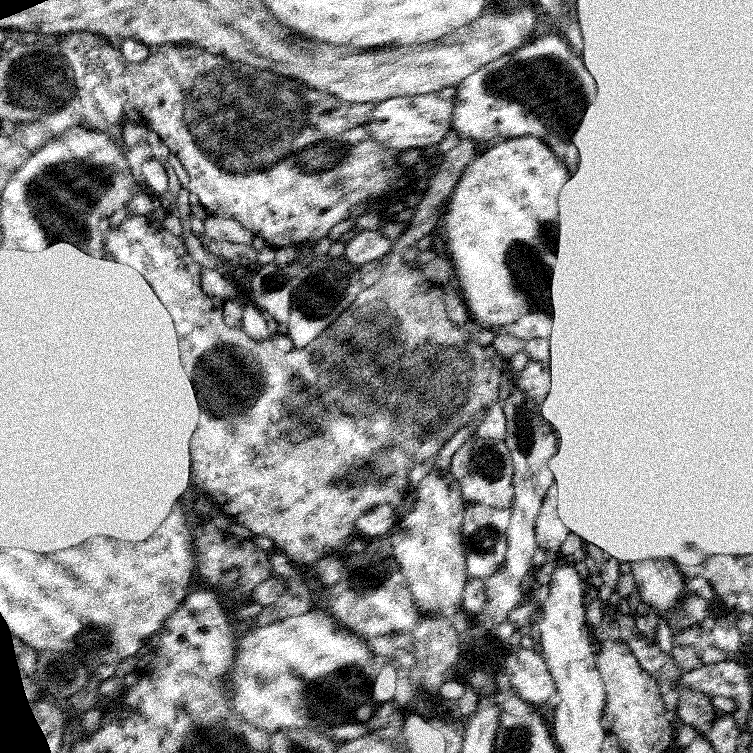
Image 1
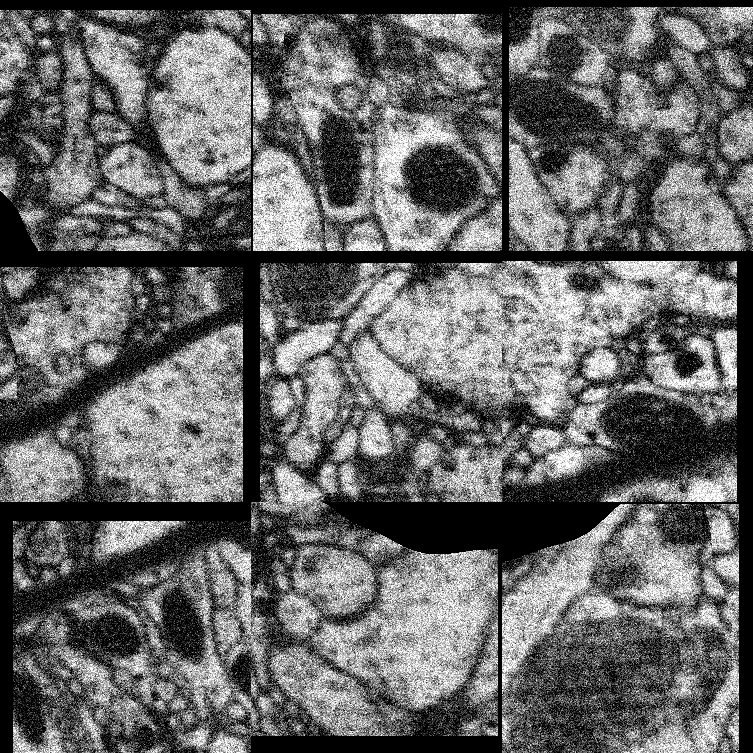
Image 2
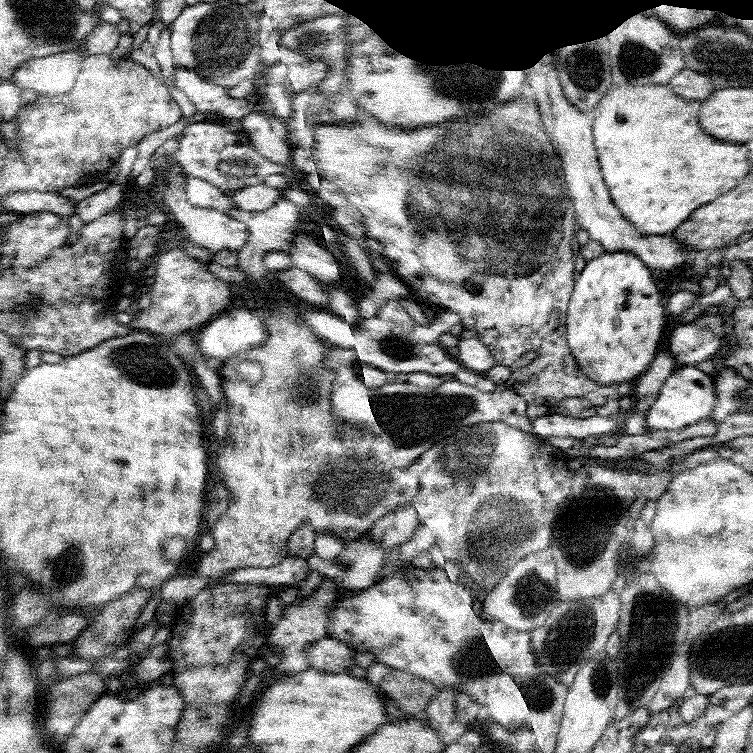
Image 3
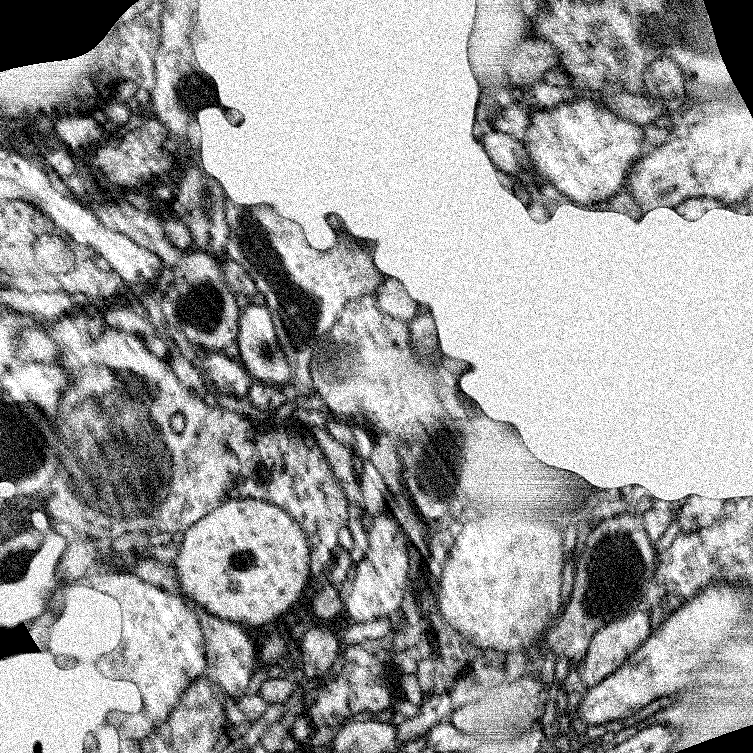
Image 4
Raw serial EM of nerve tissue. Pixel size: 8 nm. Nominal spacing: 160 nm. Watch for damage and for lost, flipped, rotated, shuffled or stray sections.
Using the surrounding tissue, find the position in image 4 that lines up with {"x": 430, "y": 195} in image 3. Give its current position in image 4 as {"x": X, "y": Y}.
{"x": 82, "y": 382}

